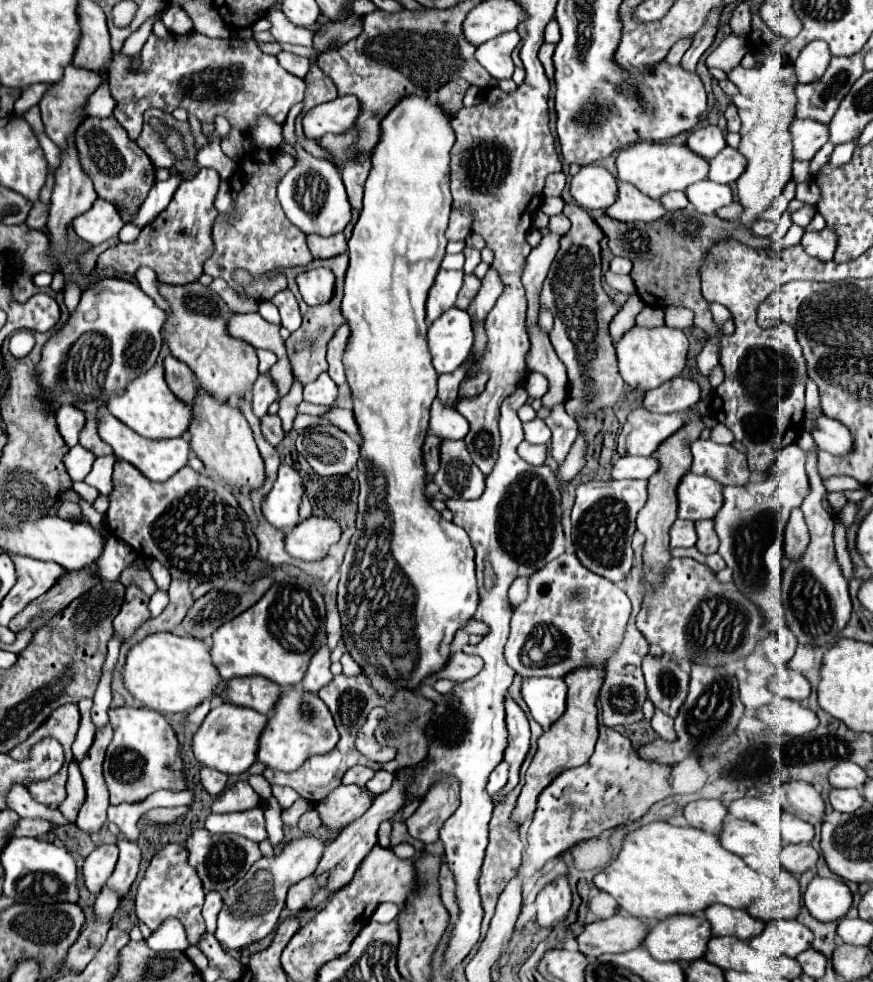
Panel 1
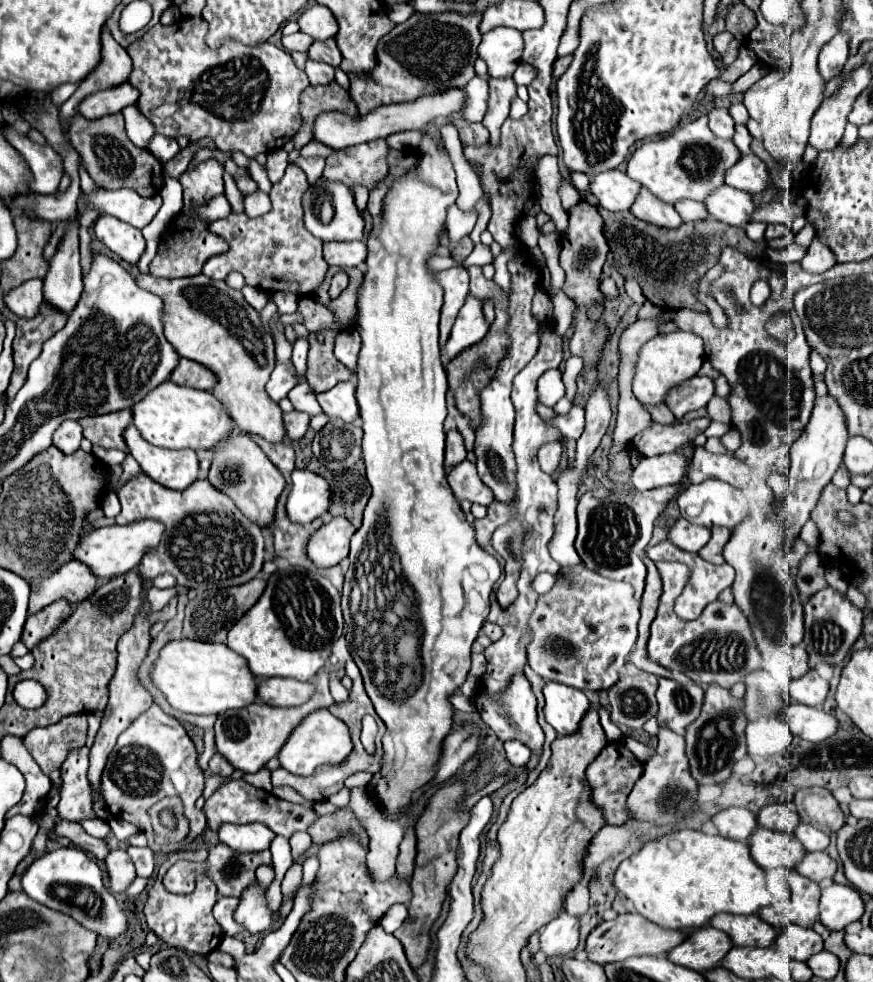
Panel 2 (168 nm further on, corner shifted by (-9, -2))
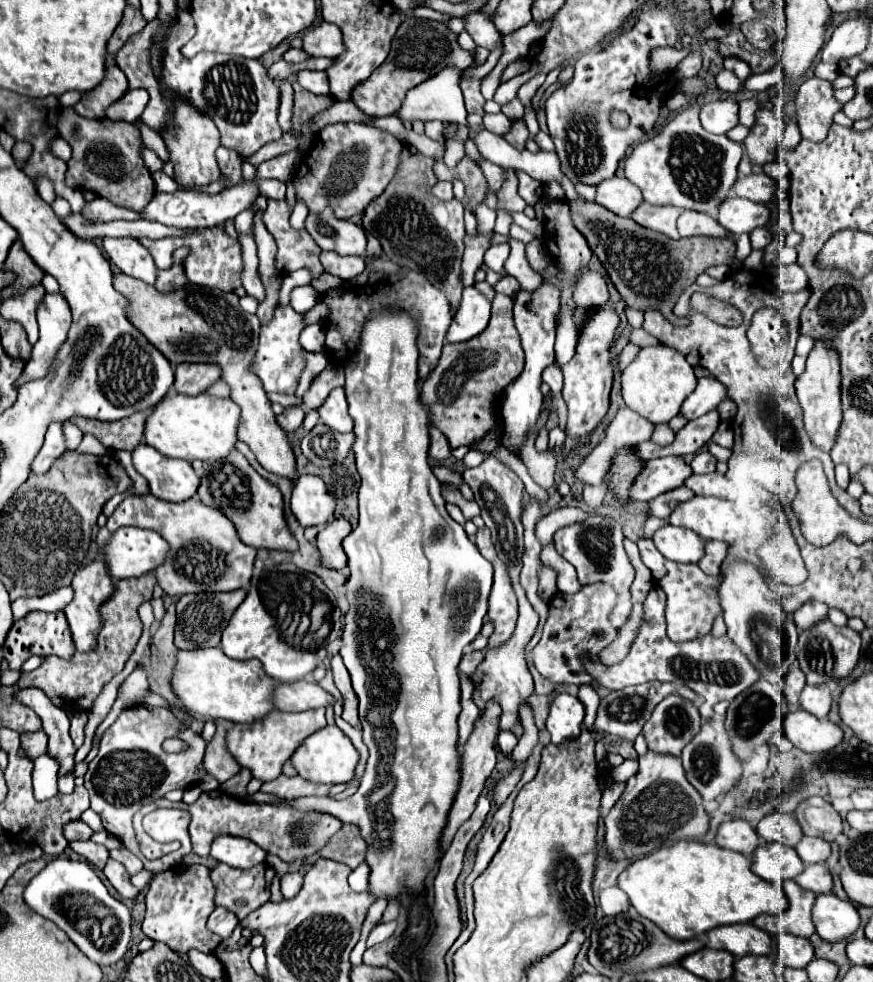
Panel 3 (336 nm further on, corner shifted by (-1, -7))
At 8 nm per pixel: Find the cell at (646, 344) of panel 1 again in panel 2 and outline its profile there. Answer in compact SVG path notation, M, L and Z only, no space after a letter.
M683 330L671 334L659 334L647 344L643 344L639 350L633 376L633 394L643 404L659 404L665 400L665 394L673 386L695 376L701 364L703 364L703 340L699 340L699 336Z

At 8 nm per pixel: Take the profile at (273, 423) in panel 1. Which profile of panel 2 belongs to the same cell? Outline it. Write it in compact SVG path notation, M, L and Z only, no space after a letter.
M289 412L289 414L283 414L283 424L285 424L285 434L289 440L299 440L303 438L303 434L307 432L309 428L309 416L305 412Z

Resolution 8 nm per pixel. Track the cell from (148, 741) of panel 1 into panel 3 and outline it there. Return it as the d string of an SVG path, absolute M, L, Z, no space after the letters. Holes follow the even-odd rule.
M139 705L139 707L125 709L117 717L117 721L103 733L103 739L101 739L101 745L99 745L99 753L89 763L89 771L85 773L85 787L87 787L89 795L91 795L91 807L101 817L103 827L111 835L119 837L123 841L123 845L141 859L143 853L139 851L139 843L135 839L135 829L133 829L133 823L131 823L133 815L141 809L141 805L165 797L167 791L185 789L189 785L195 785L199 781L205 749L207 749L207 741L201 737L201 733L195 733L191 727L185 729L183 723L169 709L149 707L149 705ZM175 735L181 737L183 741L187 741L191 745L191 749L187 749L183 753L167 753L167 751L163 751L163 747L161 747L163 741L167 737L175 737Z

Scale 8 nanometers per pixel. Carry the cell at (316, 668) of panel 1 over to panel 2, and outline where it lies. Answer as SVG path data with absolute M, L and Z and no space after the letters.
M321 670L317 674L317 680L315 680L313 696L309 698L309 702L305 702L299 708L273 708L273 706L267 706L263 702L253 702L245 708L227 710L227 712L219 714L217 722L215 722L217 752L235 770L257 772L273 756L277 756L279 748L283 746L283 740L287 740L287 736L291 734L291 728L295 728L295 724L299 724L299 720L303 720L303 716L307 716L307 712L313 712L317 708L329 708L331 704L333 704L333 696L329 694L329 676L327 676L325 670Z

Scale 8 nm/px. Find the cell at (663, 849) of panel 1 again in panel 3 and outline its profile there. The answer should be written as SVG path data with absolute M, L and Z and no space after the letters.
M677 841L671 847L661 847L655 853L649 853L633 861L619 875L619 887L629 895L631 905L643 917L659 925L673 939L691 939L719 925L749 923L763 913L779 917L787 909L787 897L783 895L783 891L777 891L775 885L757 877L751 871L751 861L745 855L711 843L699 843L699 841Z

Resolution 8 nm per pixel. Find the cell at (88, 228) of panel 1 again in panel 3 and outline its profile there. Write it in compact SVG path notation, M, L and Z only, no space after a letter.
M131 237L121 239L103 239L103 249L109 255L109 259L125 273L135 279L141 279L149 285L155 285L157 279L157 267L151 257L151 253Z

